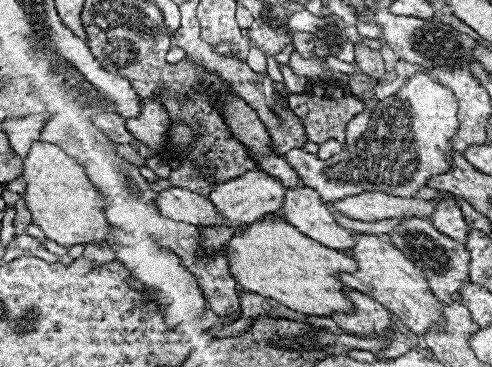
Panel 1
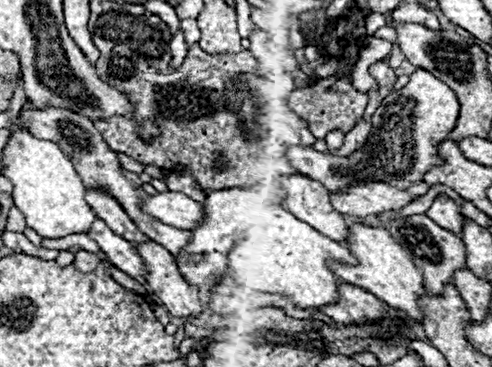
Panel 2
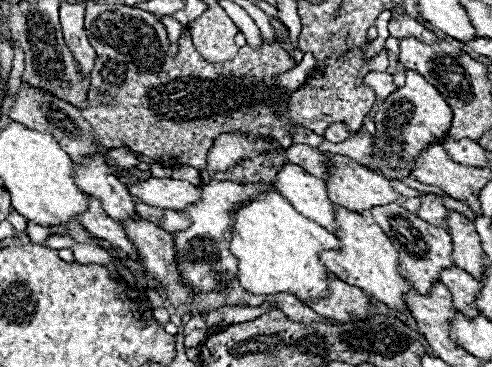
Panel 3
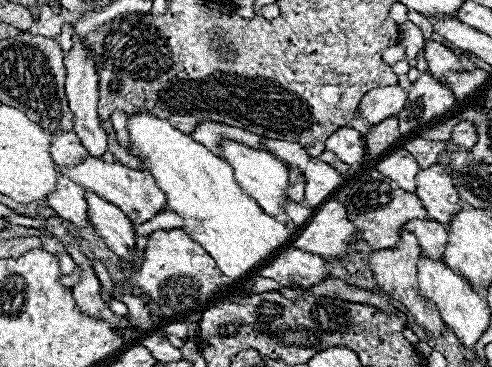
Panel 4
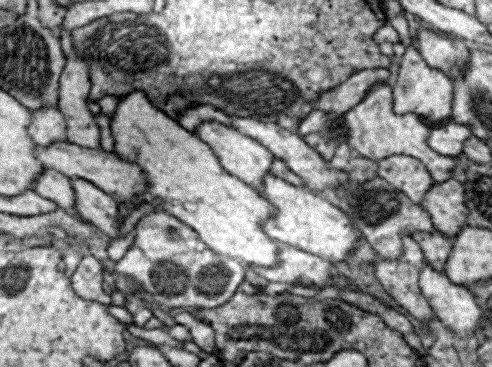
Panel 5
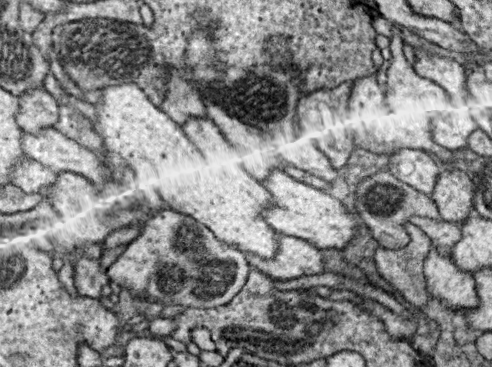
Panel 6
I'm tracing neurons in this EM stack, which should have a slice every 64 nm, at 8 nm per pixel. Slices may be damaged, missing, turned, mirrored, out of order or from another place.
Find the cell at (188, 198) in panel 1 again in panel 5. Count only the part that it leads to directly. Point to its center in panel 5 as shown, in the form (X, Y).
(123, 181)

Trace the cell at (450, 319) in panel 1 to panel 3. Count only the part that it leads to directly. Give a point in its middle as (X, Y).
(432, 312)

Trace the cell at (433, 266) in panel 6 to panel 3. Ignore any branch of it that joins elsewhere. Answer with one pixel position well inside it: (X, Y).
(482, 338)

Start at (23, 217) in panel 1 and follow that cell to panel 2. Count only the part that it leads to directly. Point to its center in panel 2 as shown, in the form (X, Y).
(17, 224)

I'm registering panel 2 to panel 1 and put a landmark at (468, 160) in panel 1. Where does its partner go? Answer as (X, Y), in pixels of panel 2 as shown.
(469, 156)

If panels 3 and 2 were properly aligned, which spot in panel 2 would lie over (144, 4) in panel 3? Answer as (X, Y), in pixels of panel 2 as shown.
(151, 0)

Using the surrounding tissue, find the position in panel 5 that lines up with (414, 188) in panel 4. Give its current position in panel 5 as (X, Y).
(431, 207)

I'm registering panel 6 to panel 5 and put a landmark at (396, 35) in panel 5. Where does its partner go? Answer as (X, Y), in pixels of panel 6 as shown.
(385, 42)

